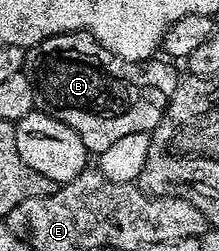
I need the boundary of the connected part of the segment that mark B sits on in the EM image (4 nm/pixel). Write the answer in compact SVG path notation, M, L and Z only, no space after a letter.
M72 30L64 34L54 34L37 46L29 47L24 73L34 83L34 110L50 114L56 120L68 124L68 128L72 128L72 132L76 132L76 136L84 140L86 151L97 156L112 148L116 140L133 134L150 134L160 124L172 92L176 92L180 74L170 67L173 65L169 61L158 61L129 62L104 48L86 31Z

